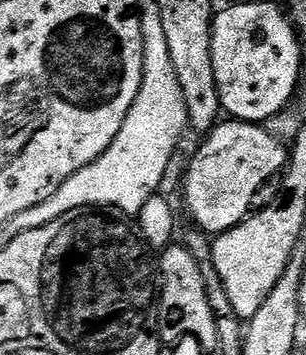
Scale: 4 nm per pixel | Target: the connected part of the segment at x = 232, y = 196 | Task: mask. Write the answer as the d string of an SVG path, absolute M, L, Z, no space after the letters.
M234 118L216 124L204 140L207 141L196 150L187 168L187 181L183 184L187 212L195 219L194 227L202 232L228 232L251 215L259 191L288 167L289 148L283 140L269 134L262 123Z

